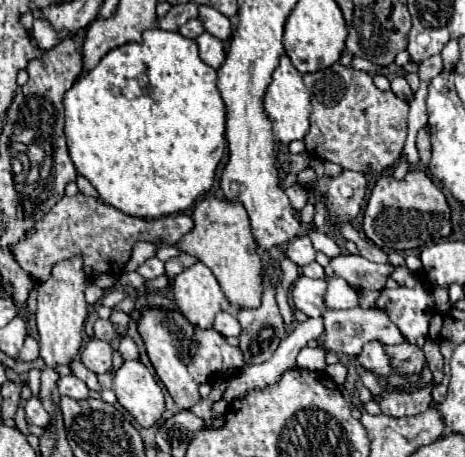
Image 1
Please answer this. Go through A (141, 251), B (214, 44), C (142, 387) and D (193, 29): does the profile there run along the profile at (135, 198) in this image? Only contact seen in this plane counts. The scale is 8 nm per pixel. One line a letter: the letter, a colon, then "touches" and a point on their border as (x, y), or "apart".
A: apart
B: touches (201, 58)
C: apart
D: touches (185, 36)

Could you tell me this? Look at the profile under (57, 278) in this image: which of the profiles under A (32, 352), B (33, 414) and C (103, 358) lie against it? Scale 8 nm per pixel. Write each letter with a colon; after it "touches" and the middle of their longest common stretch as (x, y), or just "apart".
A: touches (39, 348)
B: touches (45, 408)
C: touches (81, 348)

